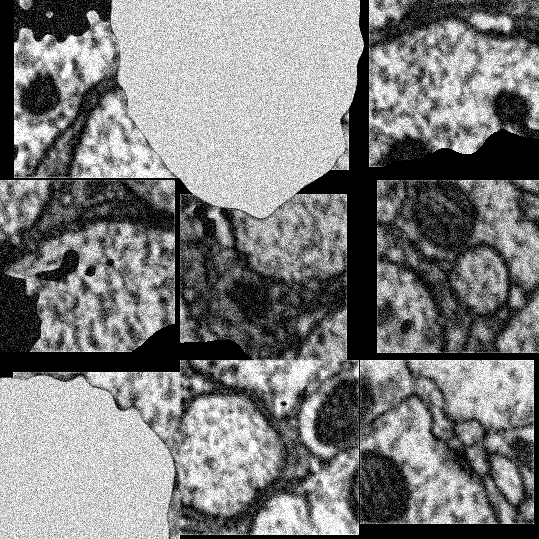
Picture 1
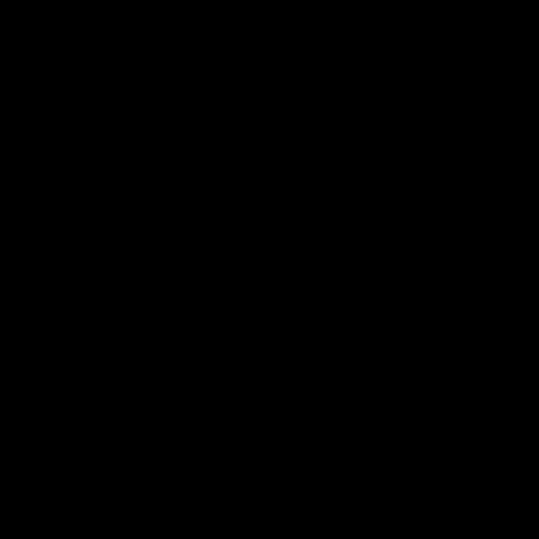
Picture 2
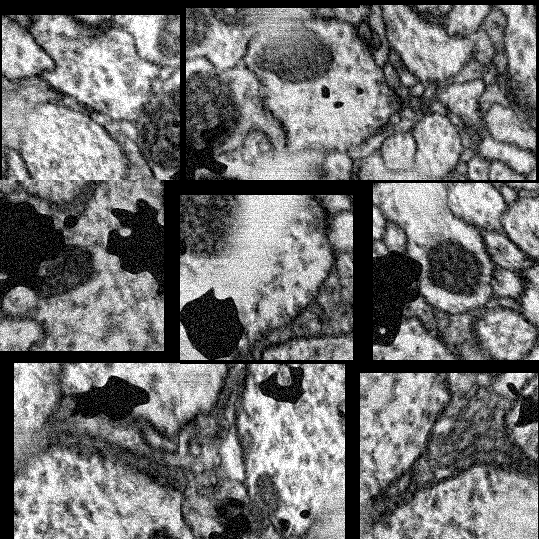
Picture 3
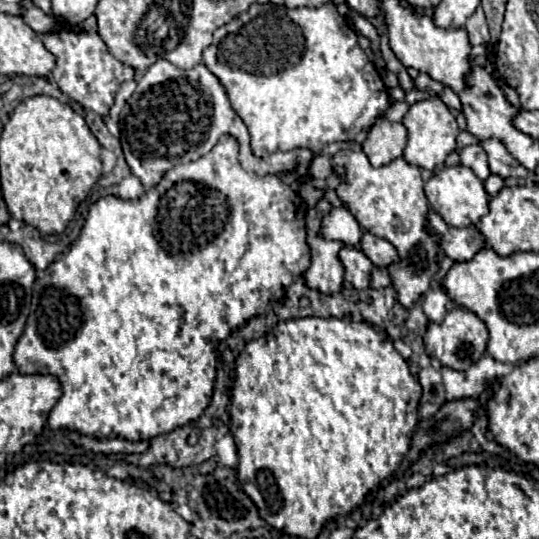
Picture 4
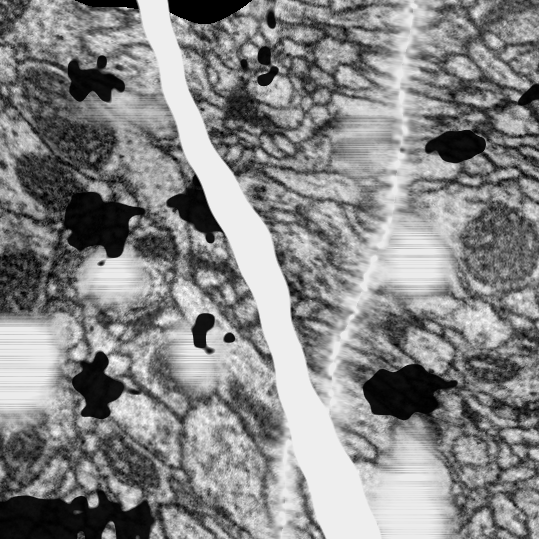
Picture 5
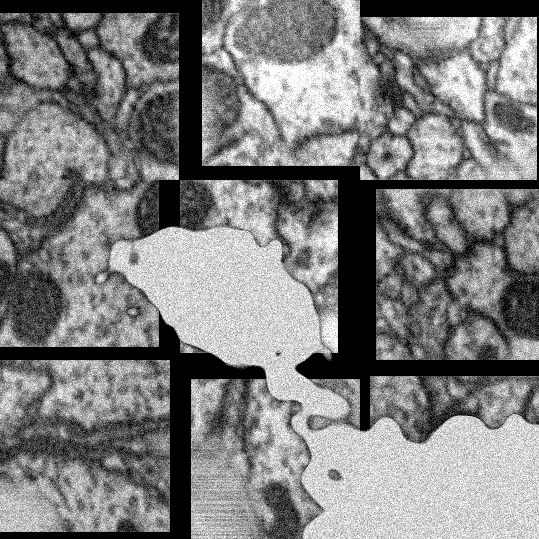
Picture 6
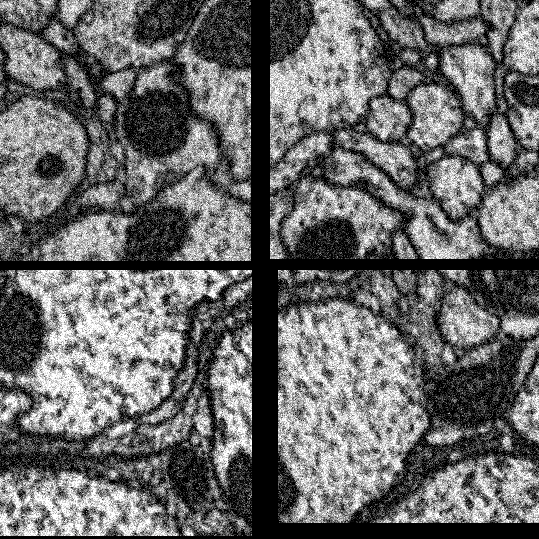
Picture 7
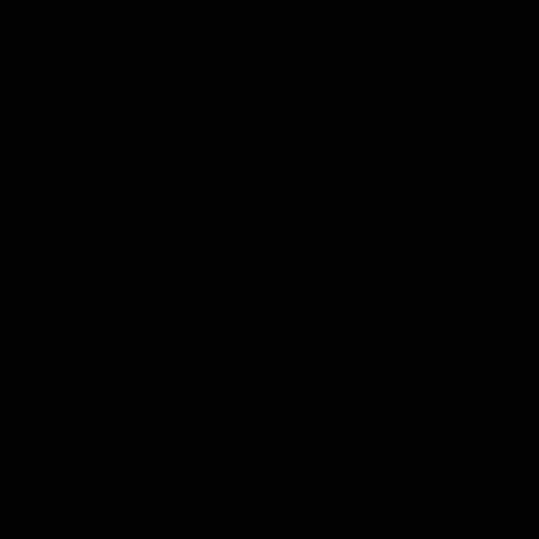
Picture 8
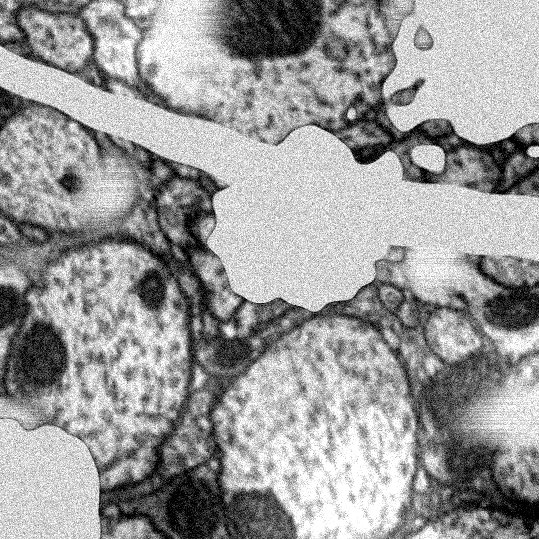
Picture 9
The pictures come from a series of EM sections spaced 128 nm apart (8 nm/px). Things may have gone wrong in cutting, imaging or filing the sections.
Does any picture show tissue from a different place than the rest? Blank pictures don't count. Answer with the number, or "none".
5

